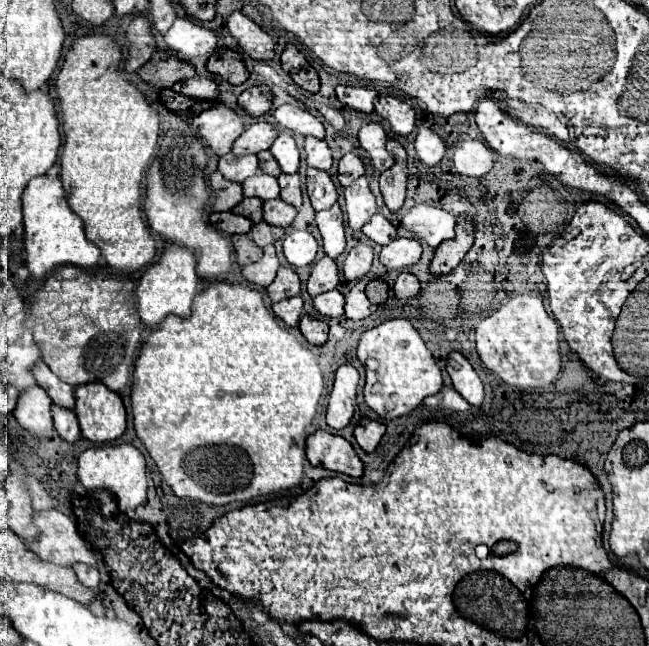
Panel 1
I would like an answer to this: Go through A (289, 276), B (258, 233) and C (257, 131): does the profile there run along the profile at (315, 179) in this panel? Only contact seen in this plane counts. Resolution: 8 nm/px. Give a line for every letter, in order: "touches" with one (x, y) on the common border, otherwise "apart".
A: apart
B: apart
C: apart

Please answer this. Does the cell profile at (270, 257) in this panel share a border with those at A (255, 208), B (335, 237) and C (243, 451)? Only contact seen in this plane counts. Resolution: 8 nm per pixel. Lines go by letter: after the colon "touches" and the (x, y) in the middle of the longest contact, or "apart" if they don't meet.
A: apart
B: apart
C: touches (250, 285)

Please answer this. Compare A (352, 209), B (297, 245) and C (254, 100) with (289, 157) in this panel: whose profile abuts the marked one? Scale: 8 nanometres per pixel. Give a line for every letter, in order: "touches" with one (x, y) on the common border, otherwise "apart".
A: apart
B: apart
C: apart

